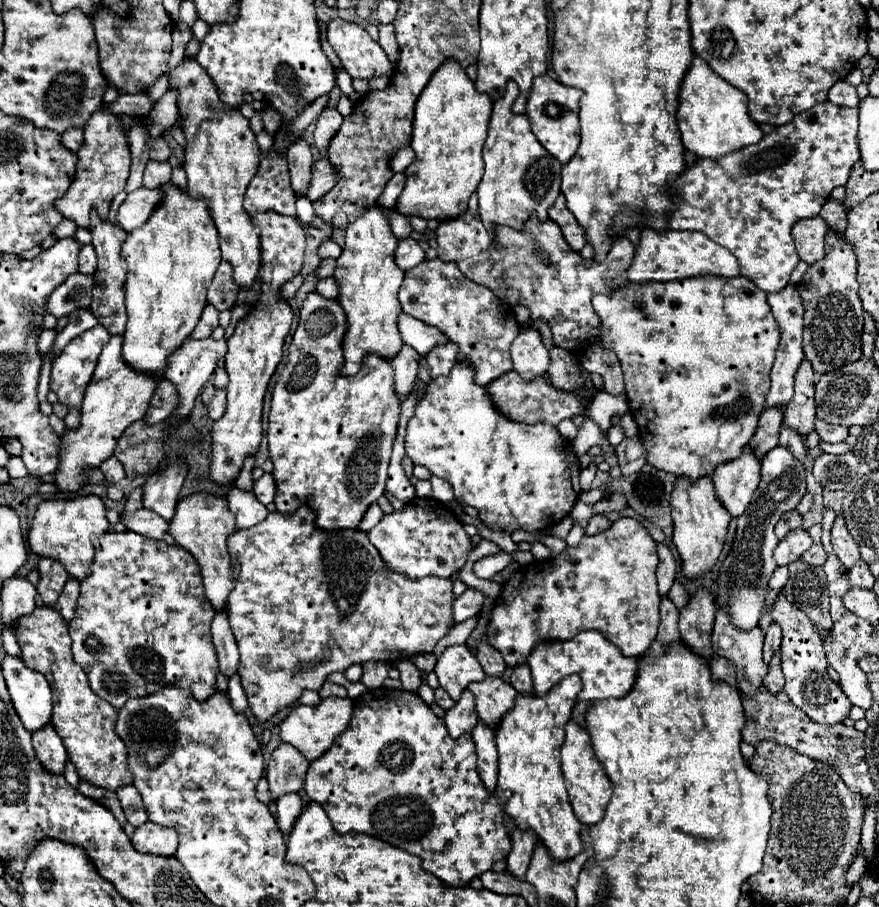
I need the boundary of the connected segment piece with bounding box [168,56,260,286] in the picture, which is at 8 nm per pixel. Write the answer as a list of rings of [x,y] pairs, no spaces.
[[[186,56],[168,72],[168,80],[170,90],[178,92],[178,124],[186,136],[184,170],[188,174],[188,192],[190,196],[204,198],[208,202],[210,214],[218,228],[222,258],[232,264],[236,284],[250,286],[260,266],[260,240],[258,226],[244,210],[242,200],[260,164],[256,134],[250,130],[250,122],[240,114],[240,110],[220,100],[216,84],[196,58]]]

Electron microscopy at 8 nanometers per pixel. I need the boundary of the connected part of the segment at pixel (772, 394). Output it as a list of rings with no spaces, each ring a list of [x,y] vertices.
[[[788,284],[786,288],[782,288],[780,292],[772,292],[768,294],[768,304],[776,316],[776,322],[780,326],[780,346],[776,350],[776,360],[772,366],[772,386],[770,392],[766,394],[766,406],[786,406],[794,394],[794,374],[800,366],[800,362],[804,360],[804,352],[802,352],[802,330],[804,330],[804,304],[802,298],[796,290],[796,284]]]

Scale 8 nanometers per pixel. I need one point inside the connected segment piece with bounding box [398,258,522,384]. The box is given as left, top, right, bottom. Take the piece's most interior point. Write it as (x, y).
(437, 293)

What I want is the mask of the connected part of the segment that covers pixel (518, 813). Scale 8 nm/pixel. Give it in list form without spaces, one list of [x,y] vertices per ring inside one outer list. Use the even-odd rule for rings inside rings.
[[[578,674],[566,676],[544,696],[518,694],[514,706],[502,716],[496,732],[498,748],[498,790],[510,790],[512,798],[504,812],[512,816],[522,830],[534,830],[554,858],[572,858],[582,850],[580,822],[568,802],[568,792],[562,780],[560,746],[564,742],[564,727],[571,719],[572,706],[582,680]]]

